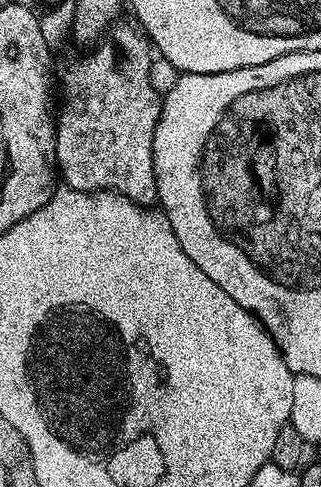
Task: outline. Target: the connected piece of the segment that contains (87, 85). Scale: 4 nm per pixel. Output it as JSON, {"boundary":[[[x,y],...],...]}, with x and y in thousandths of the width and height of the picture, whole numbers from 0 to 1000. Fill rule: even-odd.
{"boundary":[[[368,49],[333,80],[277,105],[293,109],[246,119],[202,150],[202,201],[187,201],[184,230],[174,234],[178,345],[187,370],[212,386],[262,396],[368,396],[408,409],[424,421],[464,425],[489,413],[477,287],[508,199],[483,187],[483,179],[470,179],[470,129],[480,111],[470,107],[464,78],[436,57],[389,49]],[[358,88],[377,97],[364,125],[346,101]]]}

